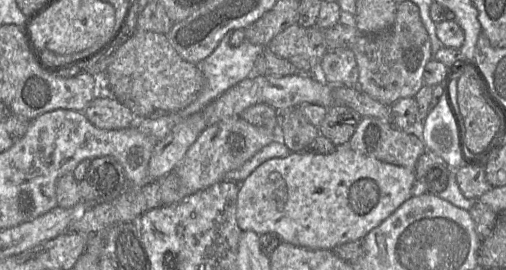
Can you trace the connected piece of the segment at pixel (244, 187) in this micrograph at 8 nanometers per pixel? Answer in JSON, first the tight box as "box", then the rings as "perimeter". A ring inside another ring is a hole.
{"box":[236,146,415,250],"perimeter":[[[348,146],[328,154],[290,153],[258,166],[239,184],[236,220],[241,231],[276,234],[281,242],[330,250],[363,239],[415,193],[414,170],[360,154]]]}

